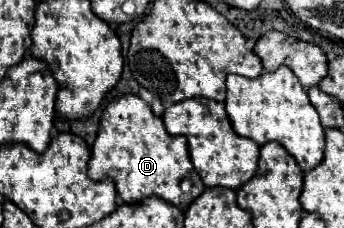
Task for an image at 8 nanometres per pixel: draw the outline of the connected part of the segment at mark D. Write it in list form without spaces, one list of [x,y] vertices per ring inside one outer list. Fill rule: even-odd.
[[[136,94],[118,96],[104,108],[92,146],[92,156],[88,160],[88,176],[94,180],[110,176],[116,182],[118,196],[128,204],[140,202],[146,196],[160,196],[182,210],[186,210],[188,204],[206,188],[194,172],[186,138],[168,134],[162,118],[156,116],[152,106]],[[184,176],[192,178],[194,188],[190,194],[180,190],[180,180]]]

